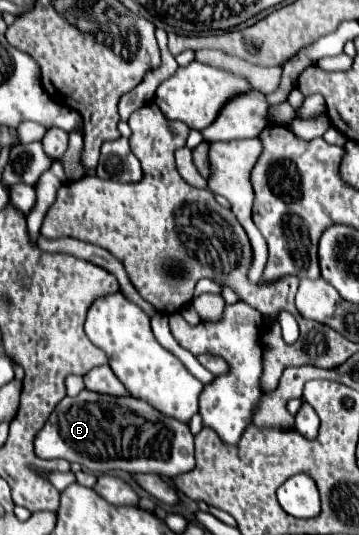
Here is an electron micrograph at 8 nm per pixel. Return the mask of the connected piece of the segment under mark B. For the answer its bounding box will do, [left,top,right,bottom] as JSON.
[34,389,196,477]

